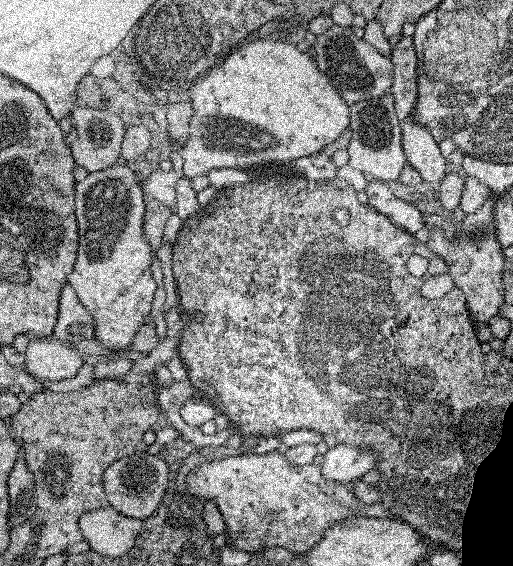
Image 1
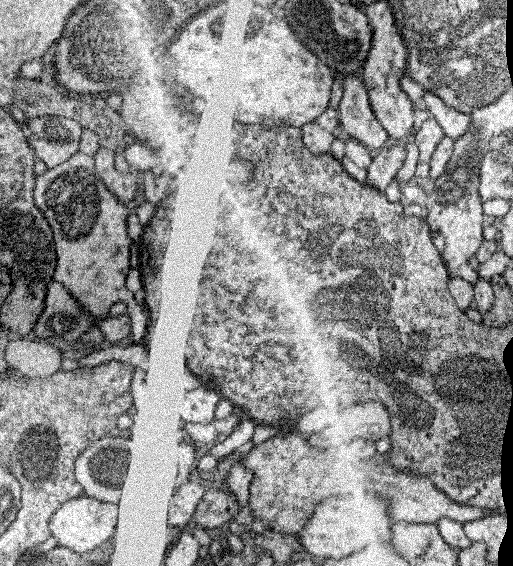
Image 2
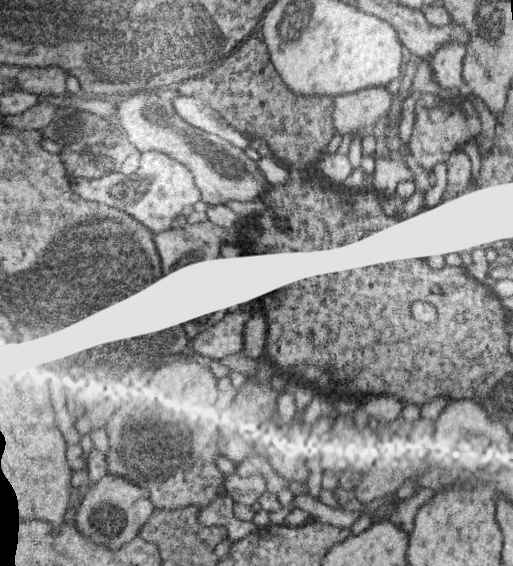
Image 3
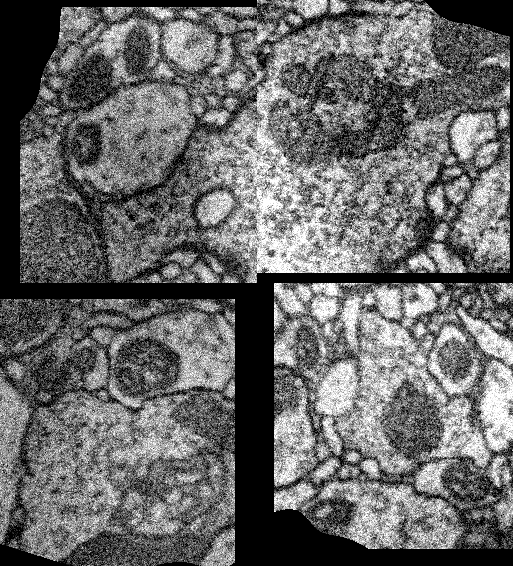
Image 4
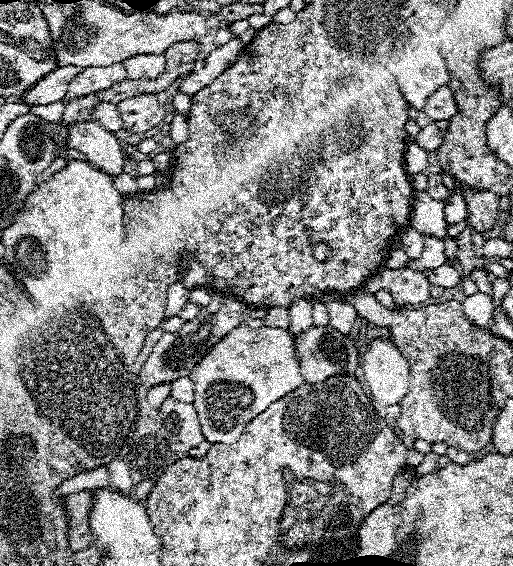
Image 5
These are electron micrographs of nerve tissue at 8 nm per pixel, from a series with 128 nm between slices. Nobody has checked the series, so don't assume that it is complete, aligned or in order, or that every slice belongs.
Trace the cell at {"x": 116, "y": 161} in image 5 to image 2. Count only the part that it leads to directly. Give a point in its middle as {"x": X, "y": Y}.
{"x": 383, "y": 71}

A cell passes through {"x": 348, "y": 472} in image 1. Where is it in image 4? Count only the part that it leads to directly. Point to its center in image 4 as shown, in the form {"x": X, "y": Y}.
{"x": 469, "y": 131}

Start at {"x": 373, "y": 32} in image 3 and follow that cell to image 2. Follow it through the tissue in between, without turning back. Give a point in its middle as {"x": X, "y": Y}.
{"x": 248, "y": 66}

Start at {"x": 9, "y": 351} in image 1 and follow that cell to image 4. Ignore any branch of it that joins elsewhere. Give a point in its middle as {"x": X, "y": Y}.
{"x": 331, "y": 437}

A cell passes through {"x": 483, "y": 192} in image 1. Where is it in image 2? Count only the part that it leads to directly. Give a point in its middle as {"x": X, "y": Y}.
{"x": 440, "y": 158}

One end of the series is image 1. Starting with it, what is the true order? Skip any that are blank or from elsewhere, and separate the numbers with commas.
1, 2, 4, 5, 3

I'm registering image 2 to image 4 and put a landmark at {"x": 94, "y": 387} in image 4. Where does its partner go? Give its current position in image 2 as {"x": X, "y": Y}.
{"x": 35, "y": 155}

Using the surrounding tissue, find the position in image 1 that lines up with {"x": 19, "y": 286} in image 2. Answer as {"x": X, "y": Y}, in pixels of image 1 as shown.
{"x": 47, "y": 286}

